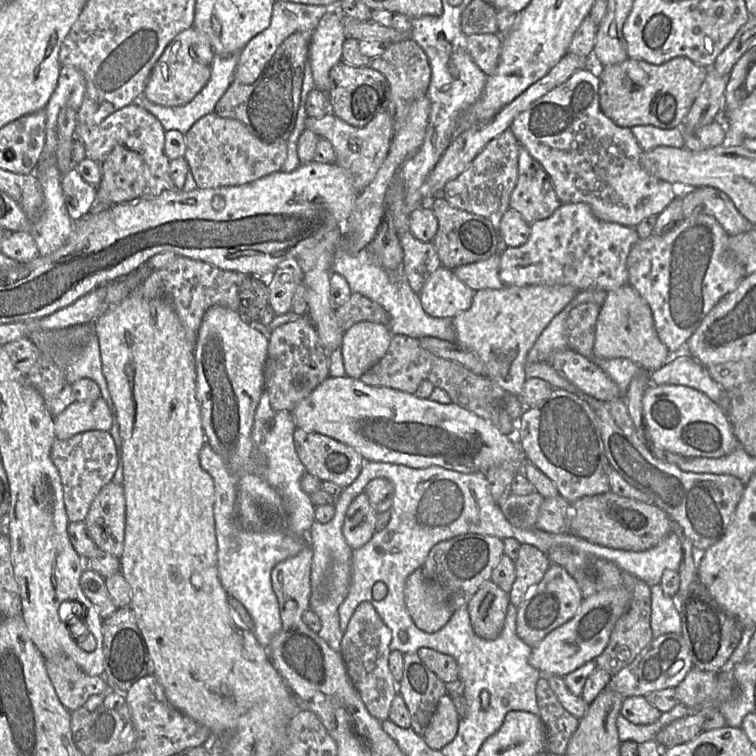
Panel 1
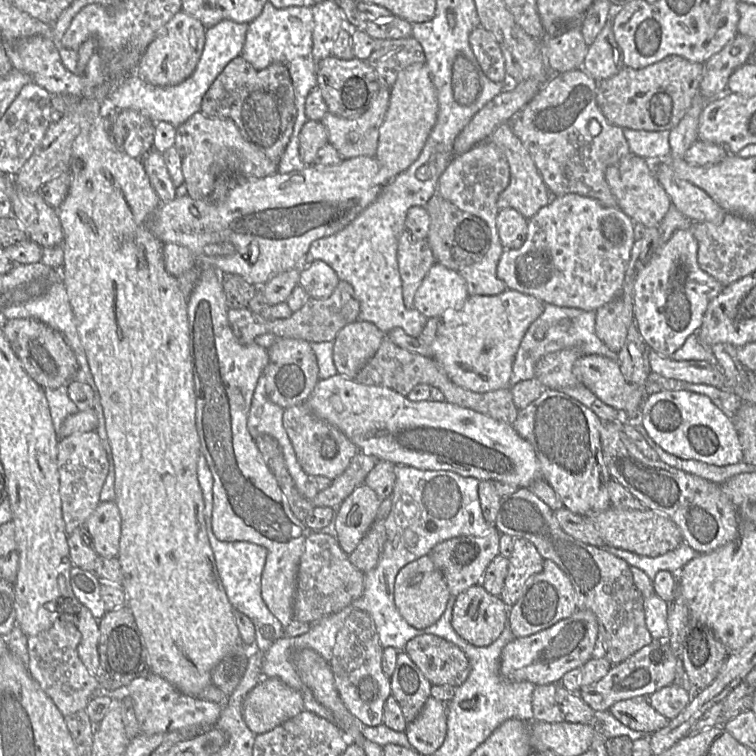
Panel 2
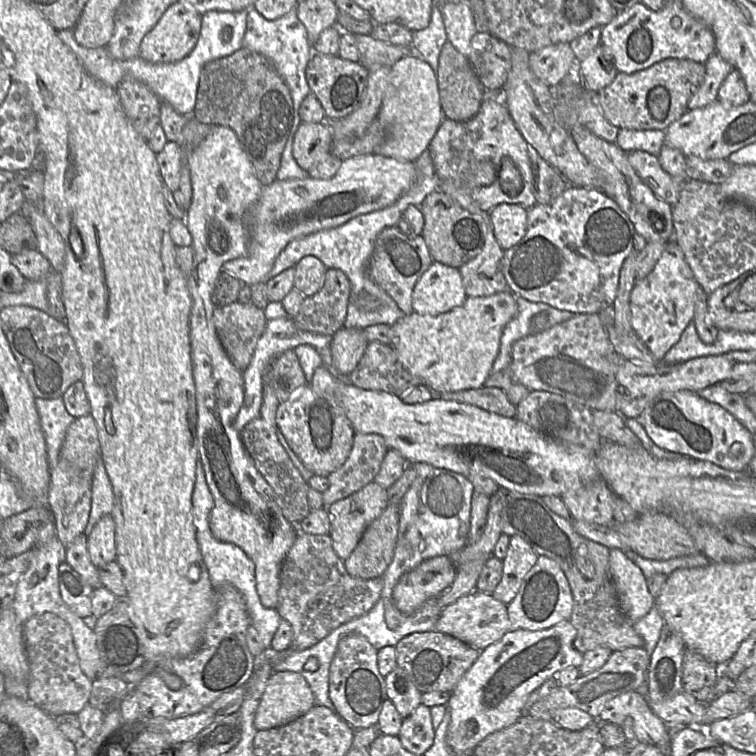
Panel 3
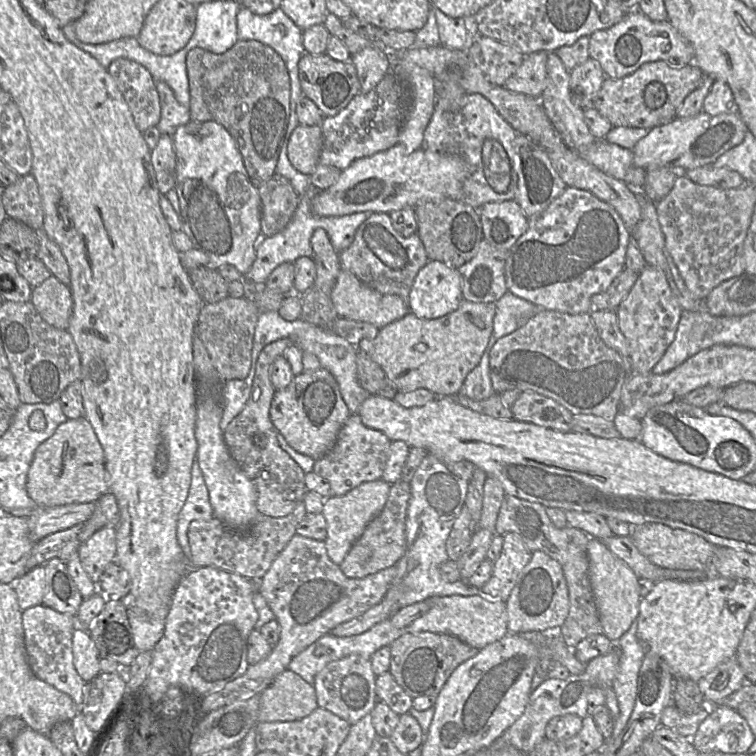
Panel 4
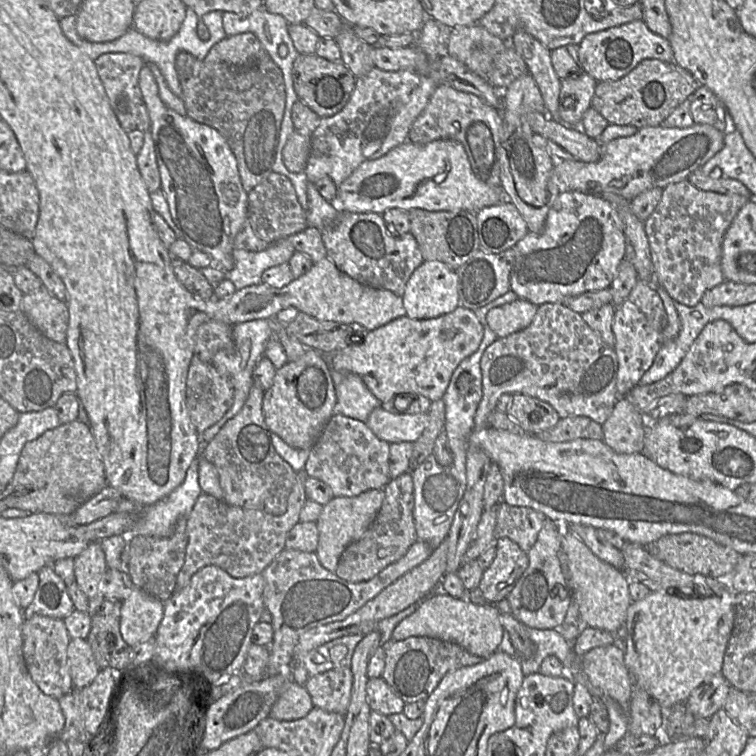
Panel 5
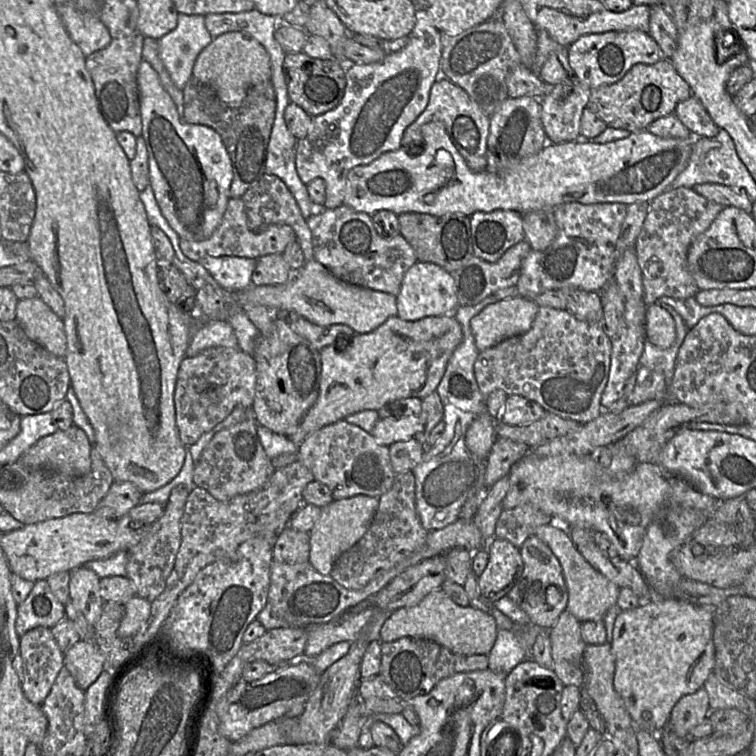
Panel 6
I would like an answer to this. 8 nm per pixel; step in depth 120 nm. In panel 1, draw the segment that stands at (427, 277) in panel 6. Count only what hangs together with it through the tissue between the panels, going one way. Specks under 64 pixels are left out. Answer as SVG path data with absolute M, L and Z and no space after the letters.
M440 266L427 279L419 298L429 316L454 318L471 306L474 293L453 270Z

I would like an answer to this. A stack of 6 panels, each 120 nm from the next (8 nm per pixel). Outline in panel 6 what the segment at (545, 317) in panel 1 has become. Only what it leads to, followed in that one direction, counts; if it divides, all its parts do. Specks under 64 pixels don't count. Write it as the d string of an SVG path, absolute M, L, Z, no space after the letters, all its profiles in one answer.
M453 314L429 316L417 321L405 321L397 315L389 317L375 330L356 334L347 346L340 344L324 347L319 351L321 358L320 389L317 400L306 412L296 431L288 438L299 445L308 436L322 427L343 420L363 410L378 411L384 405L403 398L424 399L435 392L446 370L454 350L463 340L463 331Z

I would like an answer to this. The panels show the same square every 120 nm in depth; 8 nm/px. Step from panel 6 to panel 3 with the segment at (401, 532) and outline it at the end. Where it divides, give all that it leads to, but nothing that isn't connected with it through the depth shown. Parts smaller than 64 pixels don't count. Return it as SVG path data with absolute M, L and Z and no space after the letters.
M388 504L385 510L367 526L352 553L344 560L345 569L349 575L362 579L372 579L383 575L393 559L399 515L399 504Z

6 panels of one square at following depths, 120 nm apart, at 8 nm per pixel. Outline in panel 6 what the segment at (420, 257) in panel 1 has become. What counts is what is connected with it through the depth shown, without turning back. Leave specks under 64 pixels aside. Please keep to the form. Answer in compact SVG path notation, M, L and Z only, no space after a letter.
M346 205L315 209L307 225L312 235L314 259L336 278L351 285L397 296L406 271L418 261L413 248L401 234L382 237L376 231L371 215Z

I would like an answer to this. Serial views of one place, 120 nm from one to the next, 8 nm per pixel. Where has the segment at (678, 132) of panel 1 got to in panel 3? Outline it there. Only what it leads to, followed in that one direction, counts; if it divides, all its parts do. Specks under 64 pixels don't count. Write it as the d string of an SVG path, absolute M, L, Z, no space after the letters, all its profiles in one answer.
M619 129L615 144L625 152L643 151L658 155L664 146L665 130Z

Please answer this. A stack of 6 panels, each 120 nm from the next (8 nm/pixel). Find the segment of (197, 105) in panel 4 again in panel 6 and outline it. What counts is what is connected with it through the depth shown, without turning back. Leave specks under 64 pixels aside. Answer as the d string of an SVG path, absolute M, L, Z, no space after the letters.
M191 77L183 88L183 101L182 120L185 123L211 127L221 136L233 168L230 197L242 198L266 174L267 147L276 113L276 94L272 81L252 86L241 106L232 108L220 100L213 87Z

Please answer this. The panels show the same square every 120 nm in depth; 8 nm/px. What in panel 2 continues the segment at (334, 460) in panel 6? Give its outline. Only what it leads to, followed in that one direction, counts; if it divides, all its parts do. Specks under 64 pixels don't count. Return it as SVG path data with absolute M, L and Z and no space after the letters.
M358 451L345 471L332 480L327 489L318 492L311 501L313 506L337 509L356 487L365 484L367 475L378 461L377 457Z

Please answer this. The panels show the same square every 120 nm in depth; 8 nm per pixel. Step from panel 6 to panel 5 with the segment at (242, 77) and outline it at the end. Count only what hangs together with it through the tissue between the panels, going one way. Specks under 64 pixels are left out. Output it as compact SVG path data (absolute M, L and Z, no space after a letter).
M251 32L227 36L217 42L203 59L208 63L227 62L247 65L266 53L258 38Z

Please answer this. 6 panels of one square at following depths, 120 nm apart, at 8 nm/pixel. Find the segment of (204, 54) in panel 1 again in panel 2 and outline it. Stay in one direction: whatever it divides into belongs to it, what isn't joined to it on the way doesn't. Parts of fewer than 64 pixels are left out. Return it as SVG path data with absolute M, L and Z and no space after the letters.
M183 10L161 29L143 53L136 74L154 86L174 86L189 78L196 69L205 45L205 26Z

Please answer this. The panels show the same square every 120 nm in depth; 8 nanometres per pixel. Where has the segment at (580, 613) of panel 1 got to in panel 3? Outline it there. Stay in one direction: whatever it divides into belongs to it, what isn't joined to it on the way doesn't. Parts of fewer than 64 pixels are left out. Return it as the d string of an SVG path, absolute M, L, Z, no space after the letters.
M564 620L543 630L509 630L496 643L480 651L477 660L451 691L446 704L450 722L445 741L452 750L458 755L472 753L471 751L488 735L515 723L524 714L530 694L546 680L569 666L579 667L583 661L583 653L573 646L576 634L577 631L571 622Z

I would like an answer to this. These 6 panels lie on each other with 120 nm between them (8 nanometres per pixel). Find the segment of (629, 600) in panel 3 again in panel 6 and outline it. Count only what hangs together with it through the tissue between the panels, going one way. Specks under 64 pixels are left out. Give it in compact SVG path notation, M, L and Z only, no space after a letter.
M548 524L537 527L533 532L533 536L545 542L560 562L568 589L567 610L580 623L603 620L607 610L611 606L616 605L620 588L589 564L567 532Z

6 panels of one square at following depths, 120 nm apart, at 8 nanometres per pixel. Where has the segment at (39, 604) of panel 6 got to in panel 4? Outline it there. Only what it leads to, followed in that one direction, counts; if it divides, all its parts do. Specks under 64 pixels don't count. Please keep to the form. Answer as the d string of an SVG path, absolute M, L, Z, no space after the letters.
M54 557L43 566L46 588L41 605L76 616L83 597L69 574L66 562Z

